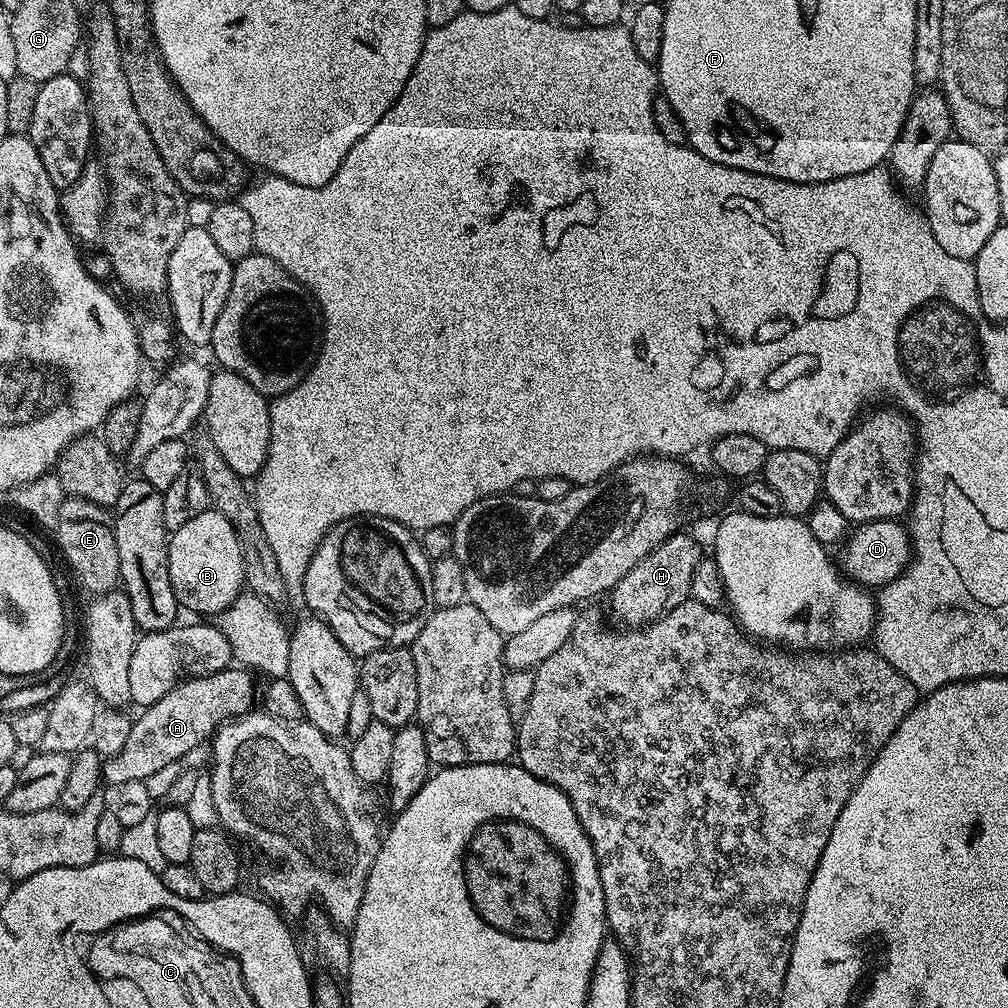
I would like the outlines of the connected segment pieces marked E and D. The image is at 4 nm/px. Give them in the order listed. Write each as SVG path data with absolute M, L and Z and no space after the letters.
M67 497L58 514L54 540L59 553L65 556L79 584L91 595L113 591L120 580L117 540L109 511L89 500Z
M899 519L857 523L848 532L838 556L838 567L852 583L869 590L885 588L894 578L898 578L912 559L912 538L907 527Z

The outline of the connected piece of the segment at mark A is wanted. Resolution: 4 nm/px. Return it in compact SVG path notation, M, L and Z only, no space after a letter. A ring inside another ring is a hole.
M231 666L226 669L222 669L216 673L211 673L204 676L189 677L182 680L177 686L173 687L168 691L160 700L158 700L154 705L145 707L141 712L140 716L136 716L132 721L132 726L130 732L124 743L124 748L115 757L109 757L101 763L101 781L106 785L121 785L128 781L149 781L150 777L160 773L164 768L168 767L170 764L178 761L180 758L184 757L186 754L190 753L192 750L196 749L198 746L204 745L215 735L216 729L220 727L223 723L230 719L236 719L237 716L243 716L245 713L253 709L254 702L254 680L252 678L253 673L249 669L241 668L238 666Z

